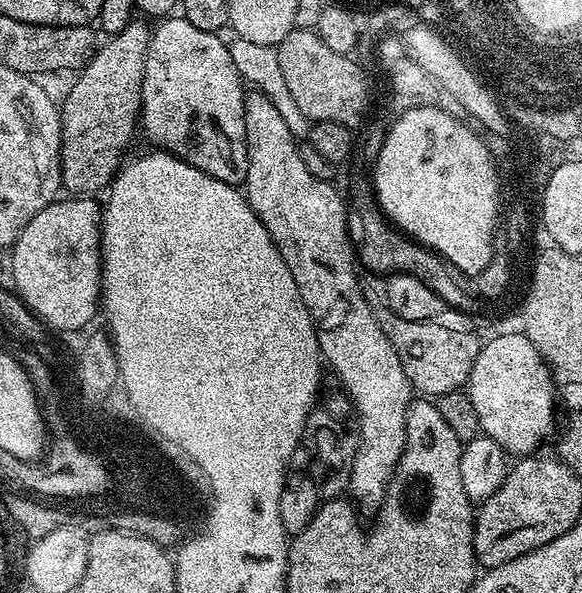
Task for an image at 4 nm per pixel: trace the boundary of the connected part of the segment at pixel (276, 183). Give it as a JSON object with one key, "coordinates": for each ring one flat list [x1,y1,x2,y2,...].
{"coordinates":[[256,89,248,90,245,95,245,141,247,203,253,213,257,213,261,225,265,225,265,229,271,234,273,245,277,245,285,265,289,265,289,273,293,273,293,281,297,281,301,301,305,301,305,309,309,309,311,314,319,342,319,354,323,356,326,366,335,370,336,377,343,382,340,383,342,390,347,392,348,399,355,406,355,414,359,420,359,448,355,450,355,460,349,476,350,498,356,504,364,503,365,506,374,508,383,502,387,486,391,484,391,476,395,473,395,466,407,444,405,417,407,408,413,402,411,382,405,377,405,369,401,369,401,357,397,357,397,349,393,349,389,337,385,337,377,321,372,300,363,296,364,284,359,283,360,268,357,266,355,244,351,242,351,235,347,232,349,207,344,196,343,199,339,196,334,182,313,177,313,173,305,169,299,143,289,131,288,125,285,125,284,118,269,97]]}

